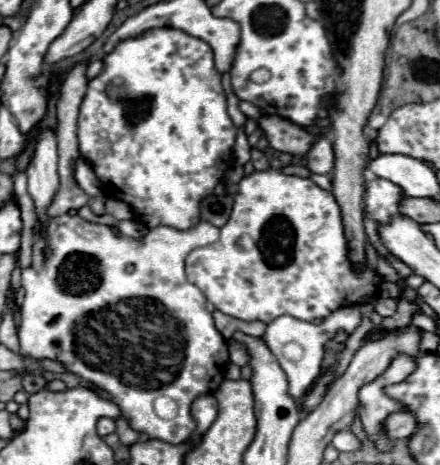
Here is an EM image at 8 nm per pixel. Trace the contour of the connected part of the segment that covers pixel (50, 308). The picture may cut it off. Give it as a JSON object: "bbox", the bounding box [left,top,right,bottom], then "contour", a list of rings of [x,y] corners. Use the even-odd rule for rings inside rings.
{"bbox":[18,215,228,443],"contour":[[[60,215],[60,217],[54,217],[46,229],[46,237],[44,239],[38,239],[34,241],[32,245],[32,265],[28,269],[22,271],[22,291],[24,291],[24,301],[22,301],[22,307],[20,307],[20,325],[18,325],[18,339],[20,339],[20,351],[26,353],[28,357],[34,357],[34,359],[54,359],[54,361],[60,361],[66,371],[72,371],[74,375],[78,375],[80,379],[96,385],[98,389],[106,391],[112,401],[120,407],[124,419],[130,423],[130,427],[138,433],[146,433],[150,439],[162,439],[162,441],[168,441],[168,443],[184,443],[190,433],[196,429],[196,421],[190,413],[190,405],[192,401],[198,397],[198,395],[204,395],[204,393],[210,393],[210,391],[216,391],[220,381],[224,379],[224,367],[228,367],[228,343],[226,339],[220,335],[220,331],[216,329],[214,325],[214,319],[212,319],[212,313],[208,311],[206,307],[206,297],[204,293],[188,283],[186,279],[186,273],[184,273],[184,259],[190,251],[194,251],[196,247],[202,247],[202,245],[210,245],[212,241],[216,241],[220,235],[220,229],[214,227],[212,223],[208,221],[202,221],[198,223],[194,229],[190,231],[178,231],[178,229],[172,229],[172,227],[154,227],[150,229],[144,239],[130,239],[130,237],[124,237],[124,235],[116,235],[112,227],[108,225],[100,225],[100,223],[90,223],[78,215],[70,217],[70,215]],[[128,265],[134,265],[134,271],[126,271]],[[194,367],[204,367],[206,375],[202,379],[198,379],[194,375]],[[160,395],[166,395],[166,397],[172,397],[176,403],[178,403],[178,415],[170,421],[166,419],[160,419],[156,413],[154,413],[154,399],[160,397]]]}

